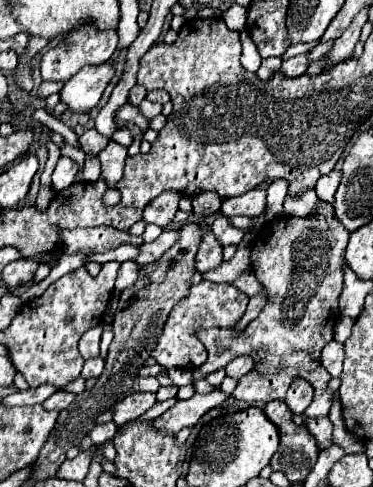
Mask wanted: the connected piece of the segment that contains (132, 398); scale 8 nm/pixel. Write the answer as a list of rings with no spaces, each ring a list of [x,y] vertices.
[[[131,393],[131,395],[123,397],[121,403],[117,401],[111,407],[111,411],[113,411],[113,423],[117,427],[121,427],[127,421],[135,421],[137,417],[141,417],[155,403],[157,403],[157,399],[155,399],[153,393]]]

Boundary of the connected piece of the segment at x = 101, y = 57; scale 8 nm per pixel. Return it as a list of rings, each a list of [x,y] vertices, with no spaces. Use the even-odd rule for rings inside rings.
[[[95,25],[79,27],[77,31],[69,33],[57,47],[51,47],[45,51],[45,55],[41,59],[41,75],[45,81],[67,81],[85,65],[97,65],[97,63],[109,61],[113,57],[115,49],[117,49],[117,29],[101,31]]]

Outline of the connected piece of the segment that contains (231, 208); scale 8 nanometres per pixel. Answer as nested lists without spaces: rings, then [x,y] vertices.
[[[251,189],[241,197],[223,199],[221,213],[227,217],[245,215],[245,217],[259,217],[267,209],[267,191],[263,189]]]

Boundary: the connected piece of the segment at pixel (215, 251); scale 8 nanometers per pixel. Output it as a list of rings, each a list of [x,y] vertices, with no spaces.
[[[211,231],[205,233],[203,239],[201,239],[201,245],[199,245],[199,251],[195,255],[195,269],[199,273],[205,273],[205,271],[211,271],[211,269],[219,267],[221,261],[223,261],[221,251],[223,251],[223,247],[215,239],[215,235]]]

